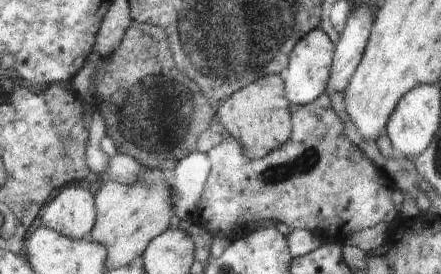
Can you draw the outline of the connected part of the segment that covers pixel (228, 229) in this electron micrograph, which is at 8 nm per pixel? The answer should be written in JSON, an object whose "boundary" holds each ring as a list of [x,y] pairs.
{"boundary":[[[321,94],[313,103],[297,106],[293,104],[292,137],[287,144],[279,146],[264,158],[251,159],[245,155],[244,147],[239,138],[225,134],[223,141],[207,152],[211,171],[205,184],[203,196],[199,198],[195,210],[203,213],[203,226],[215,237],[230,237],[236,229],[251,220],[273,220],[275,223],[285,224],[291,229],[303,229],[325,241],[344,244],[352,233],[365,229],[373,229],[380,222],[393,224],[400,217],[400,210],[395,210],[391,194],[395,191],[394,182],[385,178],[365,154],[361,154],[347,134],[343,132],[343,122],[335,114],[329,96]]]}

